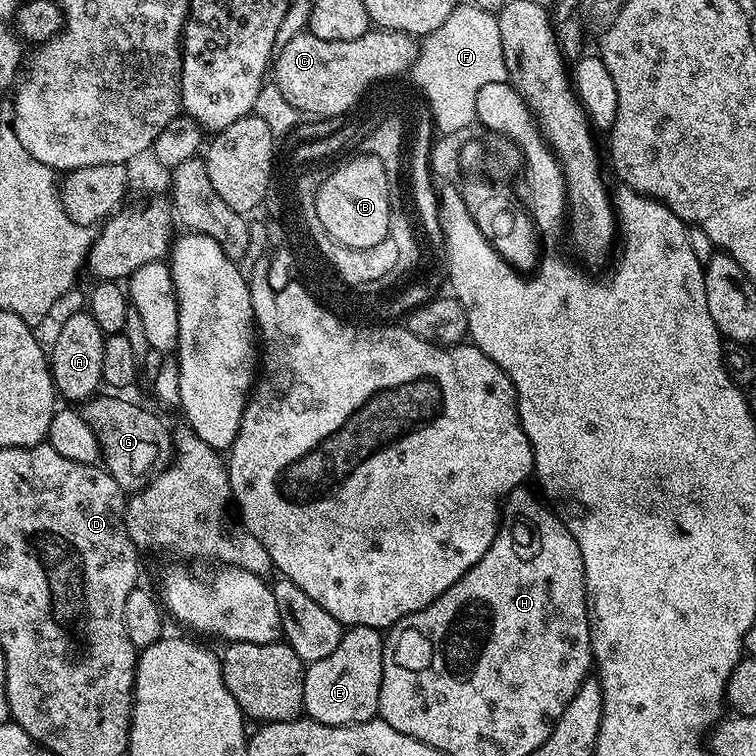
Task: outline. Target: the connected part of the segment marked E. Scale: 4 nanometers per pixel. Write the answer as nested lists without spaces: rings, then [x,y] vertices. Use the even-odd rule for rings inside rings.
[[[357,624],[344,633],[338,647],[318,662],[307,665],[304,669],[304,711],[309,720],[317,720],[326,726],[350,726],[367,720],[377,719],[380,711],[380,691],[382,690],[382,654],[384,636],[381,629]]]

